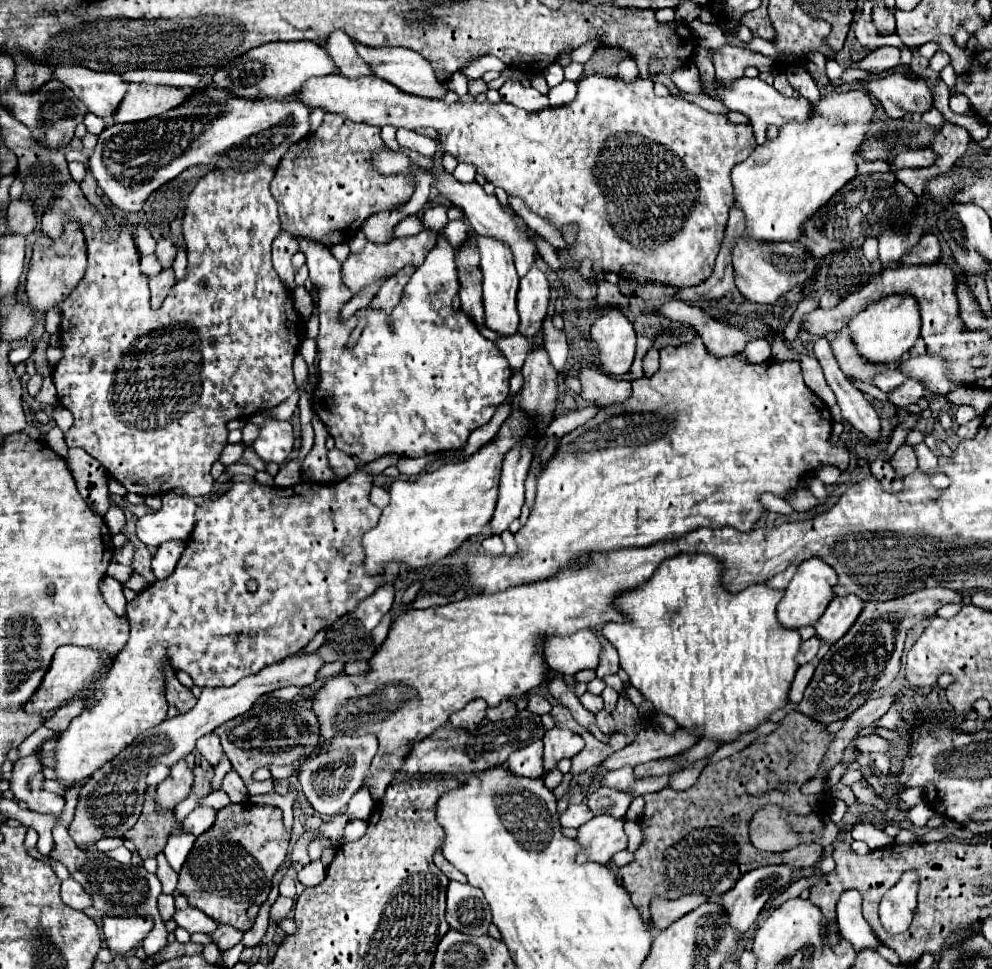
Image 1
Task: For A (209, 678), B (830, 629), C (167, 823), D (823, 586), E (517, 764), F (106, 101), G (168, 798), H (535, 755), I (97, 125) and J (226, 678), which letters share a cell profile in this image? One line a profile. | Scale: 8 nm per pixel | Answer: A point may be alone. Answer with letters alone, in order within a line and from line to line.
A J
B
C
D
E H
F
G
I

